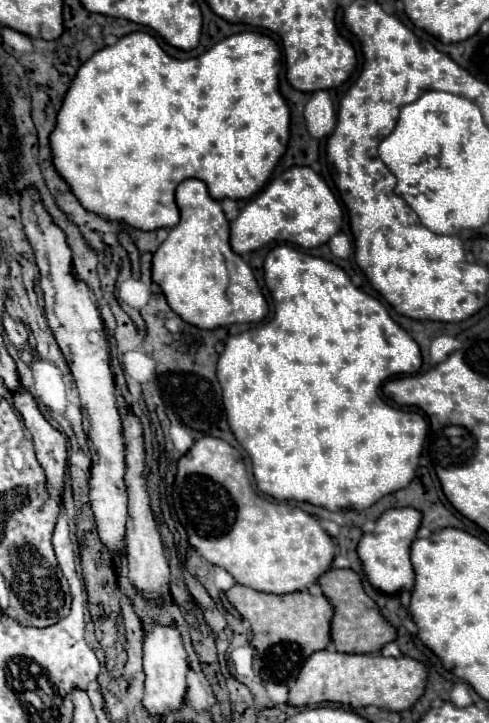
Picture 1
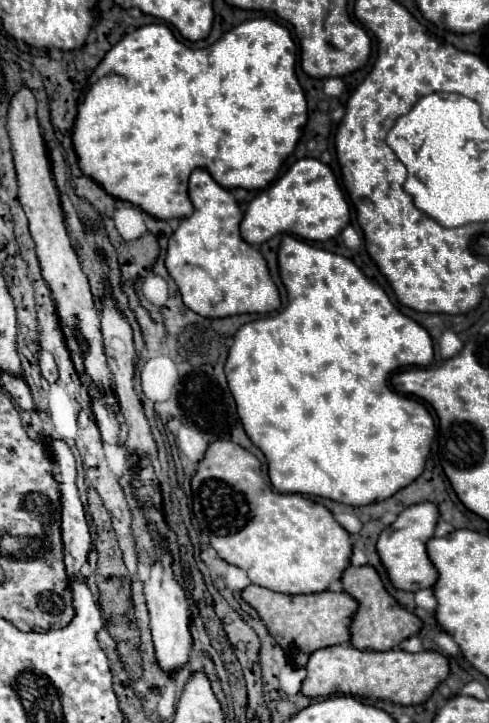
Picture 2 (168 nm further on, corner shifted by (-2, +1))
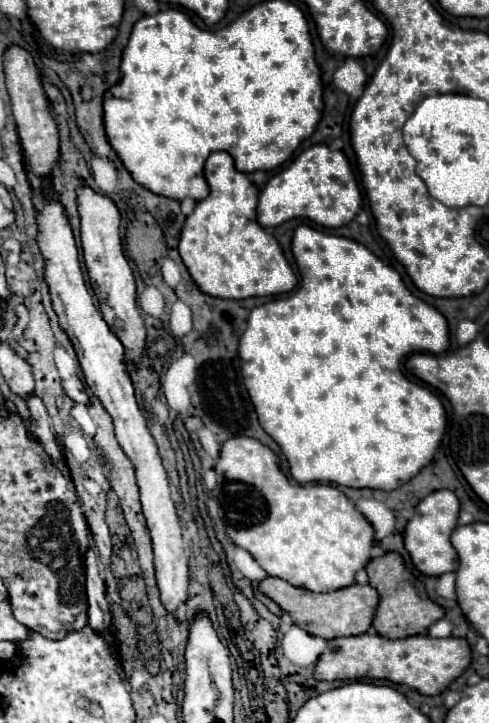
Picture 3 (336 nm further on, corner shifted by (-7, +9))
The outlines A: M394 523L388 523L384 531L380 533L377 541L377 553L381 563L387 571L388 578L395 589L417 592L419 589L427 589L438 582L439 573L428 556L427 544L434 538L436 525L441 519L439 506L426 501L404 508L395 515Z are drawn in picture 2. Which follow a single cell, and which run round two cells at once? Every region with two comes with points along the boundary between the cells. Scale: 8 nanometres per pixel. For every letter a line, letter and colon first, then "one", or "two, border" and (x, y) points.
A: one

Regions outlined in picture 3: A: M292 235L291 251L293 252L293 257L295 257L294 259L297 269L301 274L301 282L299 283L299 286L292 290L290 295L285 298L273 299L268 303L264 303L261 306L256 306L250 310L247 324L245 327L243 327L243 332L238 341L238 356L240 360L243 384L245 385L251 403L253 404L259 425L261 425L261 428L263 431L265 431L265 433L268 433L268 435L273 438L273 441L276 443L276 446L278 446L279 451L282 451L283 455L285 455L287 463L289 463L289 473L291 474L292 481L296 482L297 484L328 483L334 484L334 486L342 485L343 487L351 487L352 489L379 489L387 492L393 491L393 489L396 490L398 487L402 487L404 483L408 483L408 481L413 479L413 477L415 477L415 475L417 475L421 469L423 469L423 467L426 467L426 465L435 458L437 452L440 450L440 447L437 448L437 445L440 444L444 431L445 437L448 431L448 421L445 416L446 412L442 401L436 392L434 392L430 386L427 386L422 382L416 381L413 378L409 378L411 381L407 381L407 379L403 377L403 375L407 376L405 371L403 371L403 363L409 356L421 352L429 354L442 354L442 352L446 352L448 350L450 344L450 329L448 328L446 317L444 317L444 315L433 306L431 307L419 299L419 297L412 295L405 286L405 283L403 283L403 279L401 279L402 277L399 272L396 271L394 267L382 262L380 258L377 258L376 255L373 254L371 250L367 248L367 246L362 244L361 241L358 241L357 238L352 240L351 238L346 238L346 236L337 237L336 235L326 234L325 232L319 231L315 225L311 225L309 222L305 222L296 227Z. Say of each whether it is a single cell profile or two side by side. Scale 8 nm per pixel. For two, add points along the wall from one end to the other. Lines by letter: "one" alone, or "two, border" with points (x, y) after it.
A: one

